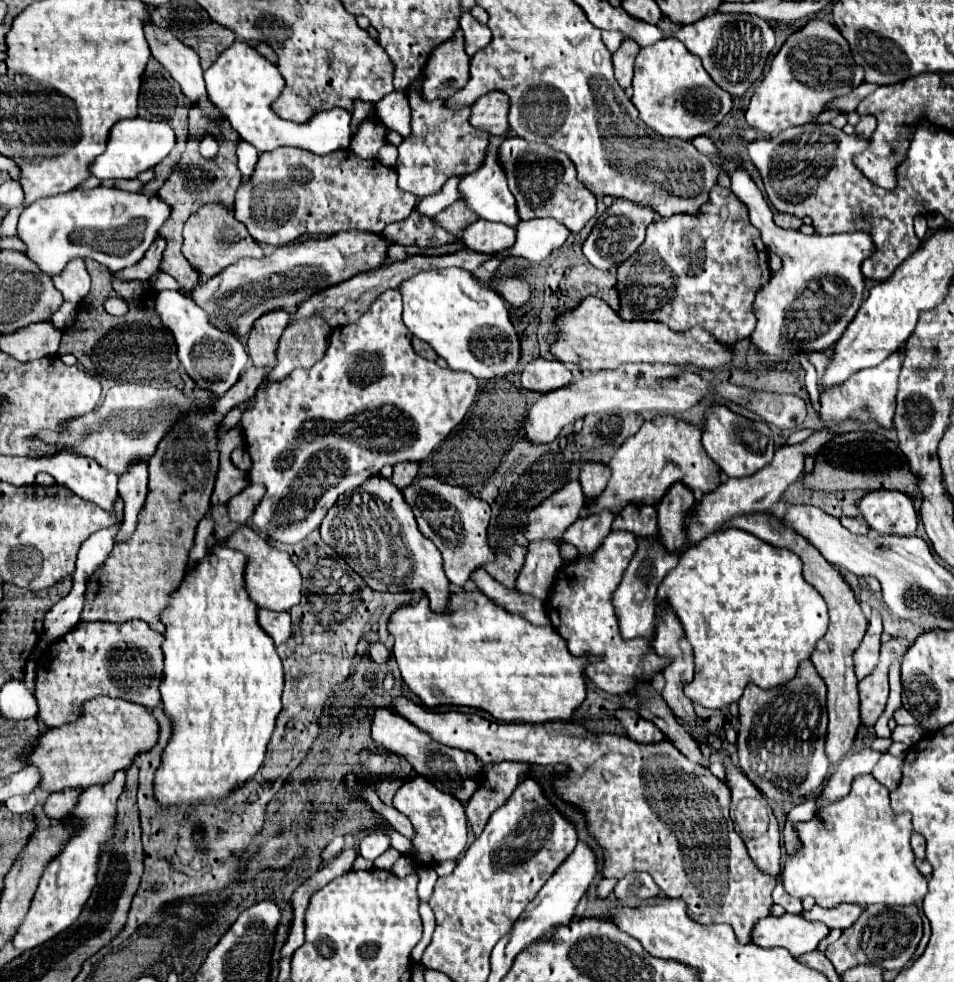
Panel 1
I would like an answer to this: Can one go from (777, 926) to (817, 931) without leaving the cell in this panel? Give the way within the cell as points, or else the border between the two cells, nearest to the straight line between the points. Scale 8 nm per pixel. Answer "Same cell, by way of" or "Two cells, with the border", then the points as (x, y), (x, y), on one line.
Same cell, by way of (797, 925)

